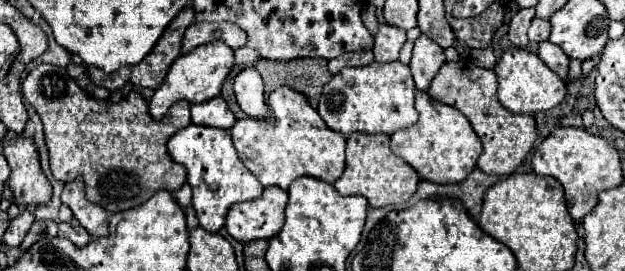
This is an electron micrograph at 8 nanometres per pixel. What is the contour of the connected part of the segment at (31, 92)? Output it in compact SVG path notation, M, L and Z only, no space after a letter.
M39 64L21 84L25 100L29 100L45 126L45 142L49 148L51 172L57 180L69 182L75 176L85 178L87 198L109 214L135 208L147 202L155 192L175 192L185 184L187 170L173 162L167 152L167 140L181 128L191 124L189 102L177 102L165 120L153 120L147 100L129 92L121 102L103 102L83 92L65 68Z

